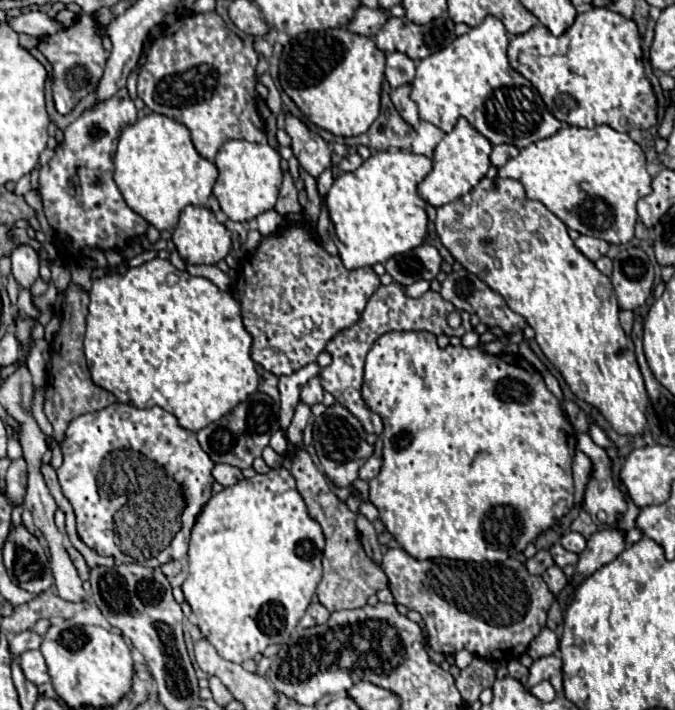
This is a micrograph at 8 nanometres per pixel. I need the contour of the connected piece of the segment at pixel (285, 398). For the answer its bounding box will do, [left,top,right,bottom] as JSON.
[278,363,320,429]

